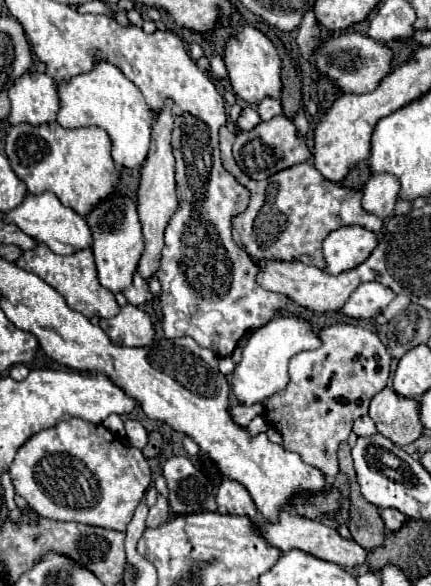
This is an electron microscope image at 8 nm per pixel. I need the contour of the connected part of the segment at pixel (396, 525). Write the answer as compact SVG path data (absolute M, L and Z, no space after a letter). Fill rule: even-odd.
M381 508L381 518L385 522L385 528L391 532L399 530L405 522L405 514L401 514L399 510L393 510L393 508Z

